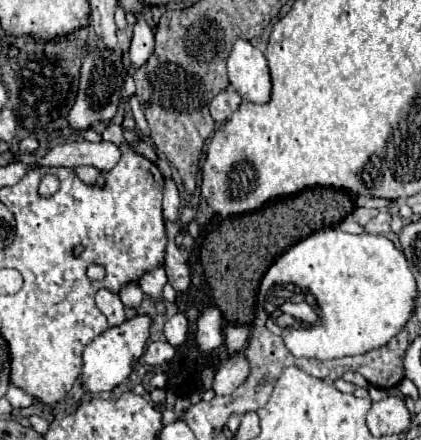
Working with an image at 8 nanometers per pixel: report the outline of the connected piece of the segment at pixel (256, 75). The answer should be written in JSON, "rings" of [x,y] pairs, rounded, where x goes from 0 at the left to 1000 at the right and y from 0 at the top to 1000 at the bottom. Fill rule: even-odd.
{"rings":[[[563,91],[539,136],[549,195],[582,232],[629,236],[644,218],[644,177],[629,127],[587,91]]]}

